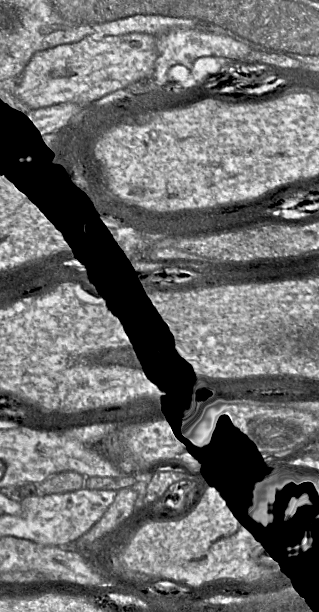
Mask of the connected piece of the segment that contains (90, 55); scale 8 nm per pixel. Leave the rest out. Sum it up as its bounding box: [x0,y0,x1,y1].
[18,32,157,106]

